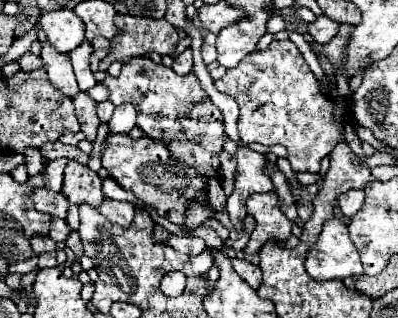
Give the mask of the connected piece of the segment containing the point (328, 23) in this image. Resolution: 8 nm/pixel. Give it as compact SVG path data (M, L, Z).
M319 16L313 24L309 24L309 34L317 44L329 44L337 32L339 32L339 24L335 24L327 16Z

